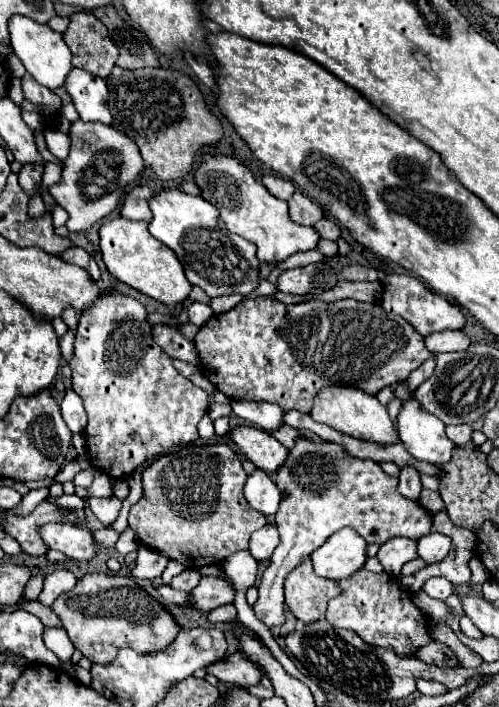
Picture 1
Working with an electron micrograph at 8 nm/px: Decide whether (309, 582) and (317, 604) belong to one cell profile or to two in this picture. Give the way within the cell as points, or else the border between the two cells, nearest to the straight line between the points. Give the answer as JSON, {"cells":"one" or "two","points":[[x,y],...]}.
{"cells":"one","points":[[315,592]]}

